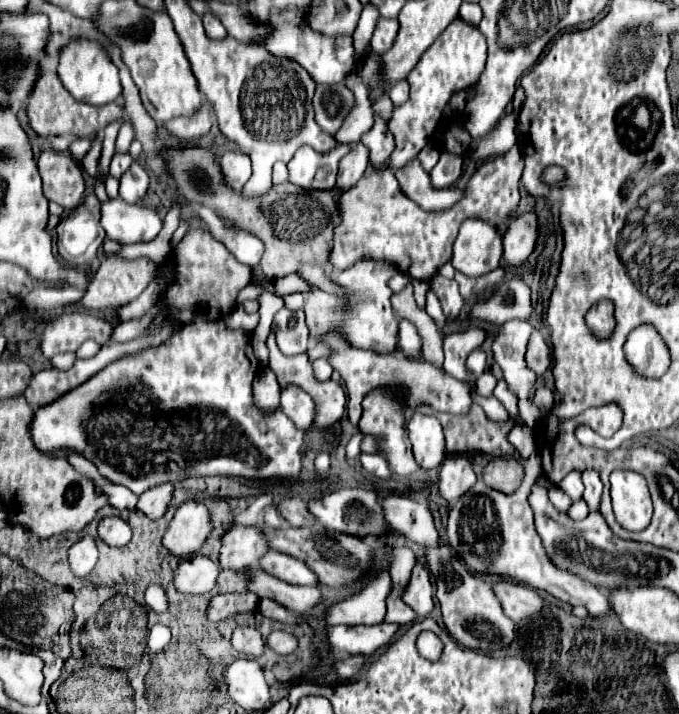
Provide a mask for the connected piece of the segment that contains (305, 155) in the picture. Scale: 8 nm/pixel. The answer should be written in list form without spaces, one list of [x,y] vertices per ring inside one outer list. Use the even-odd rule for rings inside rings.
[[[343,144],[329,153],[317,153],[311,147],[301,147],[287,163],[289,181],[305,189],[333,189],[339,159],[350,149],[350,144]]]

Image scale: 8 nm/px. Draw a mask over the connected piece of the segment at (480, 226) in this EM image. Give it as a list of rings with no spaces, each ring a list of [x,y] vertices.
[[[465,219],[453,245],[453,267],[465,275],[477,277],[499,267],[501,235],[487,221]]]

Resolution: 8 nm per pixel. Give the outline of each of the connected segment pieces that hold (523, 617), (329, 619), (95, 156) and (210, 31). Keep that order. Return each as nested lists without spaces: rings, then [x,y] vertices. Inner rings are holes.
[[[497,581],[493,589],[495,595],[499,595],[497,599],[501,601],[505,615],[509,615],[515,623],[527,621],[533,615],[537,615],[537,611],[545,609],[545,601],[539,597],[539,593],[521,583]]]
[[[379,569],[373,579],[365,583],[365,589],[353,593],[327,607],[325,623],[335,625],[377,625],[387,611],[387,597],[391,593],[391,575],[387,569]]]
[[[95,139],[93,141],[93,147],[91,147],[91,151],[85,155],[85,159],[81,161],[83,163],[83,169],[91,175],[91,177],[95,177],[95,173],[97,173],[97,161],[99,161],[99,153],[101,153],[101,145],[99,145],[99,139]]]
[[[215,17],[203,19],[203,27],[205,27],[205,33],[207,33],[209,37],[213,37],[213,39],[223,39],[223,37],[227,35],[225,27],[223,27],[223,25],[221,25],[221,21],[219,21],[219,19],[215,19]]]

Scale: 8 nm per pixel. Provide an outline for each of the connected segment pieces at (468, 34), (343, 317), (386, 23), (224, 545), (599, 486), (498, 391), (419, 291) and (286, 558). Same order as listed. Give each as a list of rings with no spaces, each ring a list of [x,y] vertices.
[[[455,19],[437,37],[437,41],[421,55],[415,69],[407,75],[407,81],[411,85],[409,101],[395,107],[389,121],[389,131],[393,133],[397,143],[389,159],[391,169],[399,169],[409,161],[413,161],[417,153],[433,139],[433,133],[441,121],[443,107],[447,105],[447,101],[455,91],[467,89],[479,79],[485,67],[485,59],[487,59],[485,37],[477,31],[477,27],[465,23],[463,19]]]
[[[363,259],[361,263],[355,263],[353,267],[339,273],[337,283],[347,287],[351,291],[349,301],[341,301],[339,297],[333,297],[323,291],[311,291],[305,301],[305,315],[311,335],[319,337],[325,331],[333,331],[333,327],[339,327],[343,335],[353,343],[353,347],[377,351],[377,353],[391,353],[397,349],[397,331],[399,331],[399,319],[391,309],[389,297],[391,289],[387,287],[387,281],[395,275],[393,263],[381,263],[381,261],[369,261]]]
[[[379,19],[377,25],[375,25],[375,31],[373,31],[373,37],[371,37],[371,51],[381,55],[385,53],[391,45],[393,45],[393,39],[397,37],[397,31],[399,31],[399,23],[393,21],[393,19]]]
[[[233,527],[221,537],[219,563],[223,569],[233,571],[239,571],[245,565],[257,567],[257,559],[267,549],[267,541],[257,527]]]
[[[585,469],[583,471],[583,483],[585,483],[585,495],[583,499],[587,501],[591,511],[599,509],[599,499],[601,499],[601,491],[603,491],[603,483],[597,475],[595,469]]]
[[[499,379],[497,381],[497,387],[493,391],[493,395],[503,403],[503,407],[509,411],[509,415],[515,419],[519,415],[517,395],[509,389],[507,381],[505,379]]]
[[[413,279],[412,283],[414,288],[415,301],[417,305],[421,307],[421,309],[425,309],[425,291],[427,291],[427,284],[416,279]]]
[[[269,549],[259,559],[259,567],[267,571],[269,575],[291,585],[317,585],[319,583],[319,579],[313,577],[313,573],[309,571],[309,567],[305,567],[305,563],[301,563],[299,559],[293,559],[291,555],[273,551],[273,549]]]

